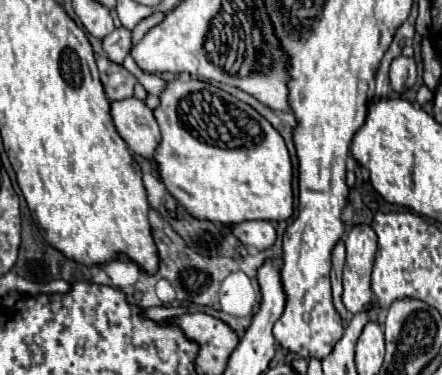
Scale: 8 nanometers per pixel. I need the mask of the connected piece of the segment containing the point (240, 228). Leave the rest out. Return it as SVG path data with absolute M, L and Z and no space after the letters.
M242 221L232 227L232 233L242 245L254 247L258 251L272 247L276 241L276 229L268 221Z

